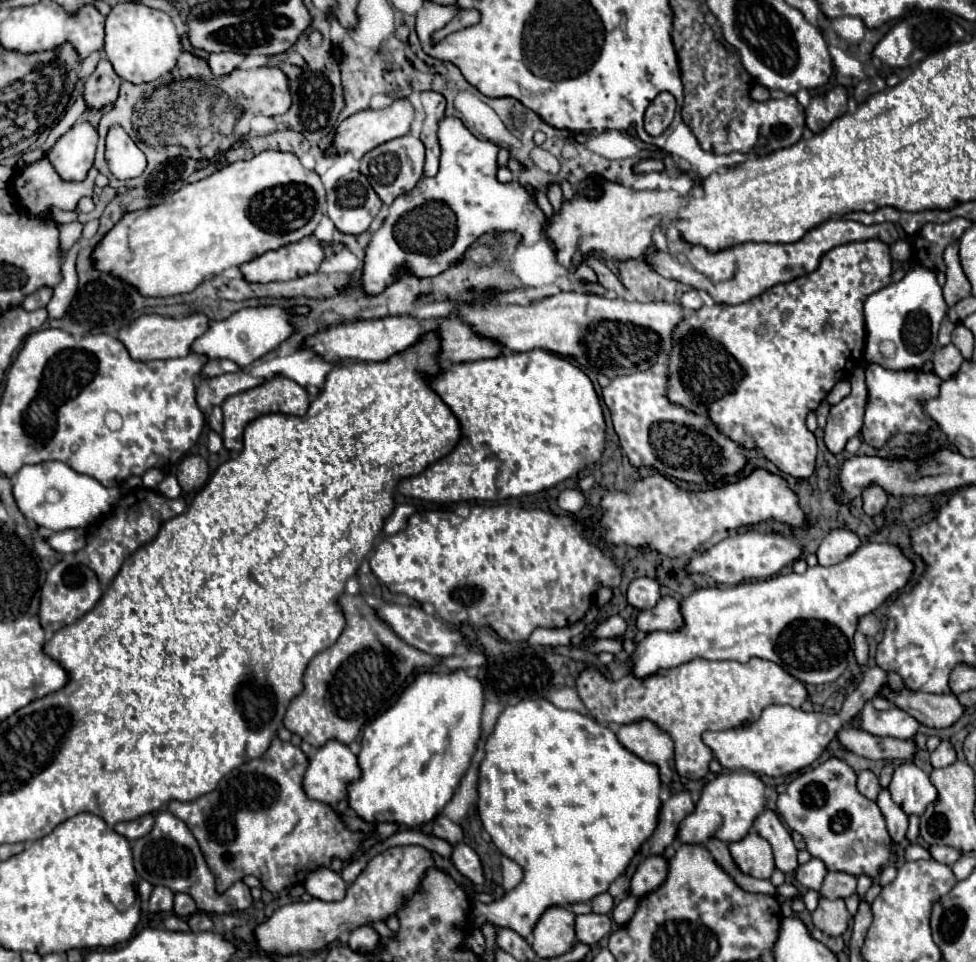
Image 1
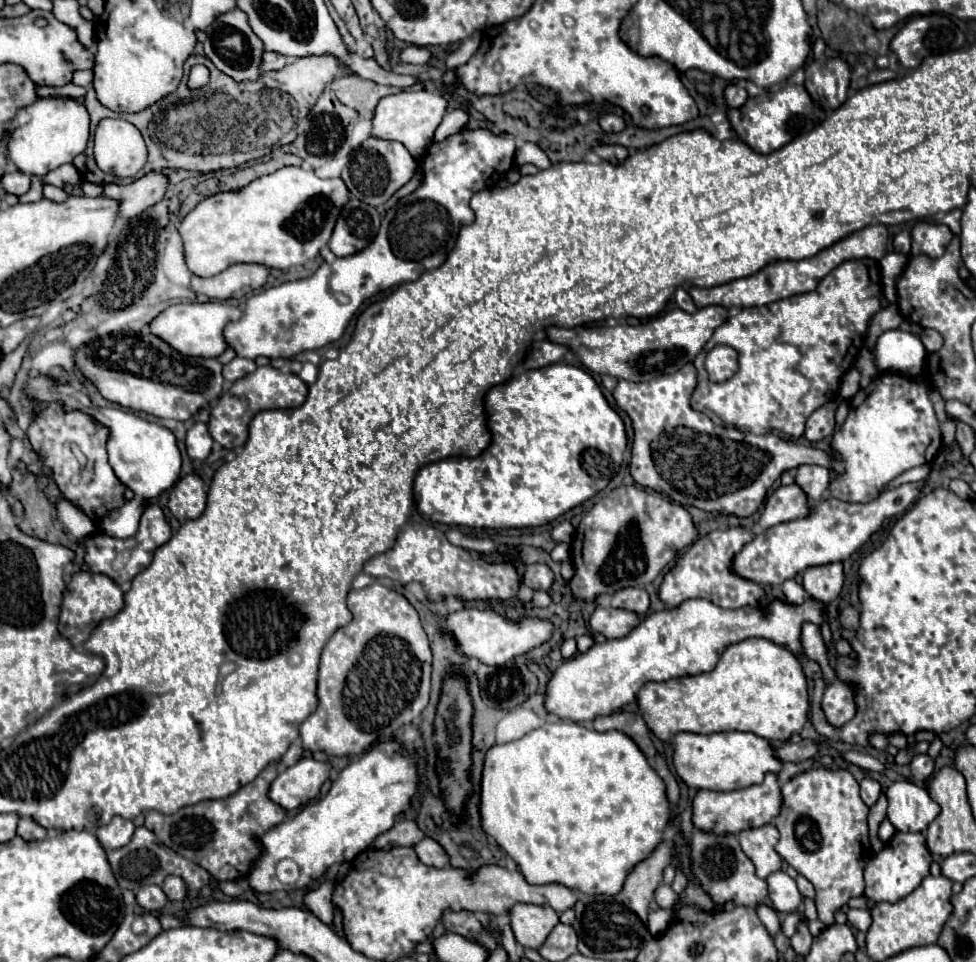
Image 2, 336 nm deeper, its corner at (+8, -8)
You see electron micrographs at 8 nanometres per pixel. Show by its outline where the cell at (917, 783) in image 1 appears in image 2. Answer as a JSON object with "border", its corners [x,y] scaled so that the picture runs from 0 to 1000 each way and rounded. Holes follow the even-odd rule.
{"border":[[[918,812],[908,820],[910,853],[920,864],[947,864],[961,849],[963,839],[951,828],[947,818],[932,812]]]}

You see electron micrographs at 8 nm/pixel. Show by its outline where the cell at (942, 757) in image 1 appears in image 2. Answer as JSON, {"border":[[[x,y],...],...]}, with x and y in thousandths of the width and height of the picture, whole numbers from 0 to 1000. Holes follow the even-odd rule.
{"border":[[[939,785],[932,793],[932,799],[939,812],[949,812],[957,804],[957,789],[953,785]]]}

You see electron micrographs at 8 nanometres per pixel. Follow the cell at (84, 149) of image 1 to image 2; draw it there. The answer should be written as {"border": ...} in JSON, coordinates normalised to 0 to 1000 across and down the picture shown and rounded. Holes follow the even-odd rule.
{"border":[[[41,101],[27,113],[31,117],[31,126],[12,138],[8,151],[10,167],[14,167],[23,180],[45,182],[66,169],[72,169],[88,155],[92,122],[88,111],[78,103]]]}

